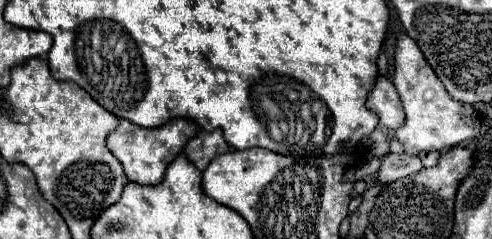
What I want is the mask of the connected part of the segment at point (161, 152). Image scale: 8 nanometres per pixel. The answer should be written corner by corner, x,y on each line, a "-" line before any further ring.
172,118
170,122
158,128
142,128
132,124
130,120
120,120
118,128
108,136
108,150
122,162
124,174
130,182
136,184
156,184
162,180
168,164
174,160
176,154
182,152
184,144
198,132
198,126
192,120

